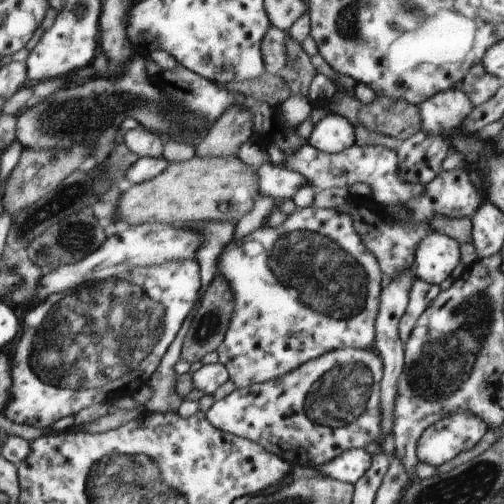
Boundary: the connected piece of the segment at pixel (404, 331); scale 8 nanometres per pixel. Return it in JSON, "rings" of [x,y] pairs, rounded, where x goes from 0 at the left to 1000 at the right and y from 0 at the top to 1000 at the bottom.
{"rings":[[[821,554],[813,571],[813,595],[806,619],[792,641],[792,667],[798,681],[810,679],[813,663],[825,647],[829,631],[841,623],[841,615],[865,595],[873,583],[869,563],[849,563],[841,556]]]}

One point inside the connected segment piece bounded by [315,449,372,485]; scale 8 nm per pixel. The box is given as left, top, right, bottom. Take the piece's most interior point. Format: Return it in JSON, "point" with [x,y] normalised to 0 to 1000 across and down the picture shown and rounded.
{"point":[692,927]}

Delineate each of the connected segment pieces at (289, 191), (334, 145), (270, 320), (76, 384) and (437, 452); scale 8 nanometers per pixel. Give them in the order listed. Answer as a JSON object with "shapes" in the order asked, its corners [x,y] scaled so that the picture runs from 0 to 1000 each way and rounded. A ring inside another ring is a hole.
{"shapes":[[[[538,321],[512,329],[508,349],[514,391],[540,393],[548,407],[581,393],[593,373],[611,365],[611,357],[591,341],[567,337]]],[[[651,224],[623,250],[611,286],[647,304],[679,304],[706,286],[704,256],[683,230]]],[[[589,413],[554,448],[516,448],[472,480],[456,476],[437,504],[433,544],[452,556],[464,583],[464,619],[442,683],[431,692],[435,720],[452,734],[468,768],[532,758],[599,726],[603,718],[675,690],[736,692],[744,685],[744,637],[762,567],[746,508],[718,484],[694,425],[667,413]]],[[[387,514],[341,516],[339,520],[325,520],[325,524],[298,530],[282,528],[274,536],[244,536],[230,552],[218,552],[218,556],[183,556],[183,560],[171,560],[161,569],[127,575],[119,583],[103,583],[83,603],[73,603],[67,611],[48,619],[40,629],[40,651],[44,651],[46,663],[40,667],[36,683],[32,683],[32,698],[28,698],[28,710],[24,710],[22,718],[24,734],[20,734],[20,746],[24,746],[24,774],[20,774],[20,790],[12,798],[8,825],[32,841],[87,849],[206,792],[224,798],[246,786],[264,786],[280,768],[296,764],[302,742],[312,734],[333,688],[353,665],[369,631],[389,611],[399,589],[399,563],[397,528],[393,528],[393,520]]],[[[929,813],[917,817],[917,821],[897,821],[889,829],[877,829],[877,833],[861,837],[857,845],[845,849],[837,857],[837,865],[829,869],[825,885],[827,913],[849,925],[869,927],[881,921],[881,917],[897,913],[897,909],[909,905],[915,897],[940,889],[968,853],[964,837],[956,837],[956,829],[940,825]]]]}

